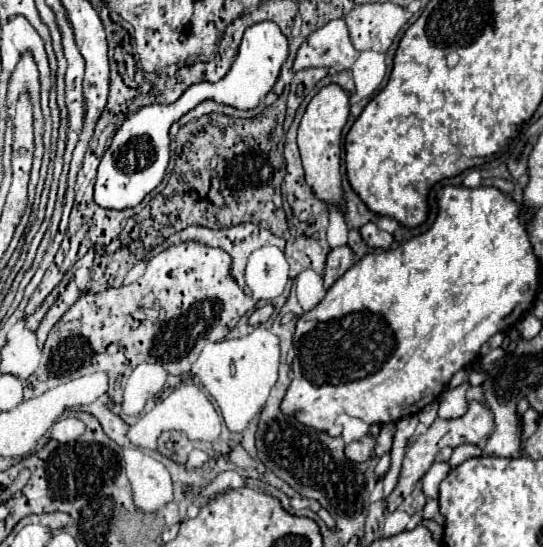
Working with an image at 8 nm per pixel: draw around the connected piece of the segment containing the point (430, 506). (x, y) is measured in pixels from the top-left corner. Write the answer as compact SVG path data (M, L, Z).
M428 499L426 507L424 507L424 511L422 511L422 517L434 519L436 523L444 523L444 517L442 517L442 513L440 513L440 509L438 509L438 501L434 501L434 499Z

